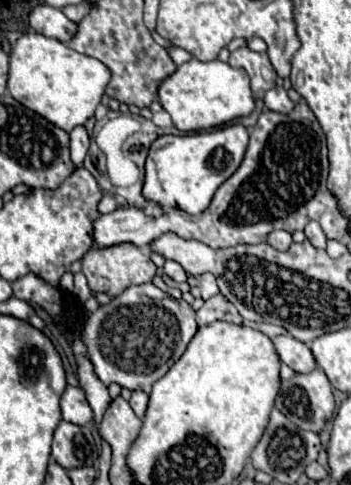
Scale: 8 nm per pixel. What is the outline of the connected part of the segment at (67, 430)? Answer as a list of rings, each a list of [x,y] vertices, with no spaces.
[[[61,421],[55,429],[51,457],[65,469],[93,465],[99,457],[99,447],[89,427]]]

